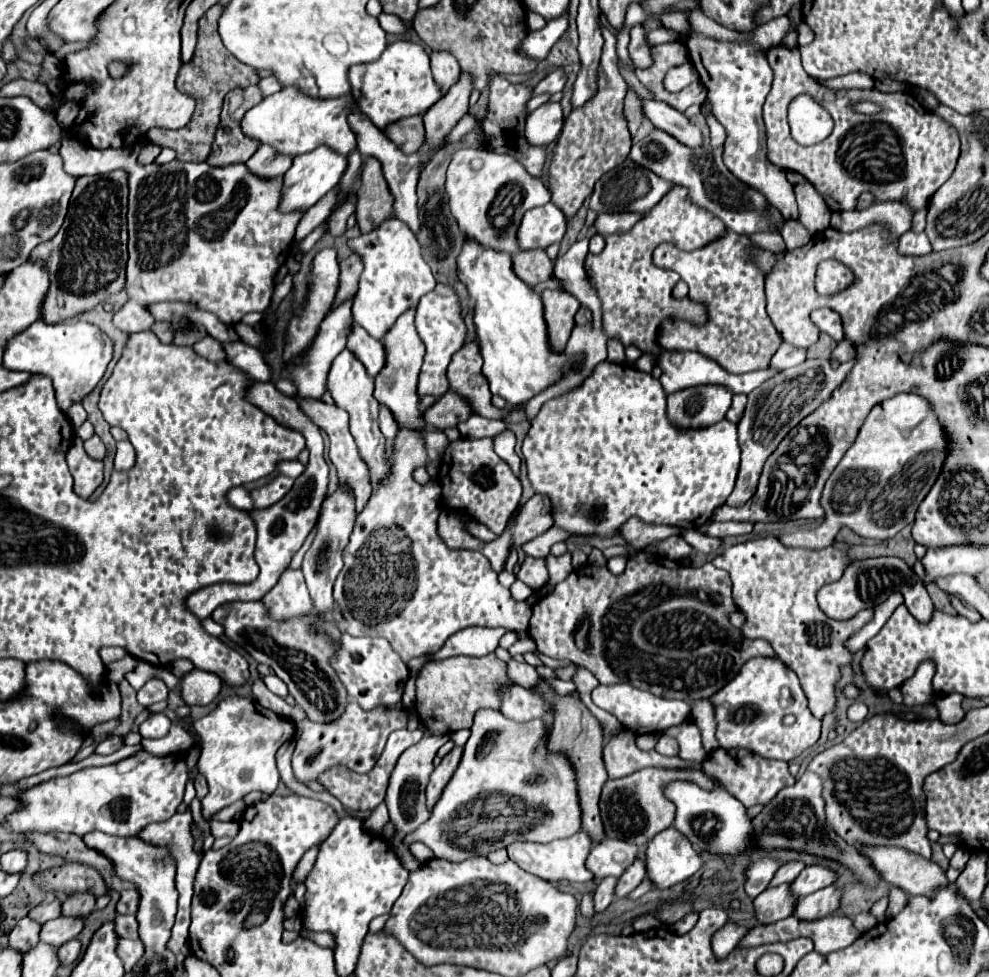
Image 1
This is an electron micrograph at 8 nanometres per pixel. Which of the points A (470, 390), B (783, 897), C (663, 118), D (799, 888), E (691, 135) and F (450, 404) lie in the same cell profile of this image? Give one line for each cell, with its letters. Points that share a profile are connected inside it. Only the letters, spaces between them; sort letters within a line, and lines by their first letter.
A
B
C E
D
F

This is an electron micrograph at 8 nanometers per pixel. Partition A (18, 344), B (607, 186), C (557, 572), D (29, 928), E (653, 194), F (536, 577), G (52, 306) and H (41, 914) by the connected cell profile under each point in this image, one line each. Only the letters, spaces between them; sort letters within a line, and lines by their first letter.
A
B E
C
D
F
G
H

